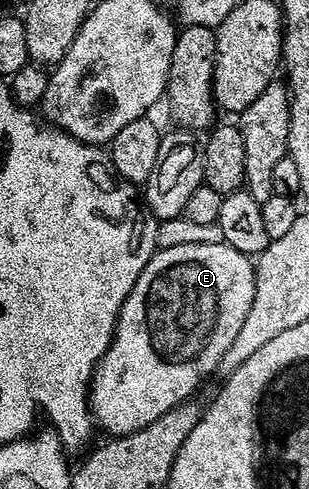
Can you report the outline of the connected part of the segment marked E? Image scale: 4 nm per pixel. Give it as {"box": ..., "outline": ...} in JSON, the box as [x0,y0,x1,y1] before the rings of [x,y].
{"box":[88,240,256,437],"outline":[[[223,240],[218,243],[182,243],[178,247],[157,248],[156,252],[152,254],[152,258],[146,263],[142,275],[138,275],[138,283],[134,283],[130,295],[126,295],[126,303],[122,303],[122,311],[116,324],[116,333],[112,336],[112,343],[104,353],[104,358],[96,365],[92,384],[88,386],[88,407],[92,411],[93,422],[99,428],[101,425],[108,435],[124,437],[127,433],[133,433],[154,423],[154,419],[158,419],[158,415],[166,415],[166,411],[170,411],[175,405],[185,404],[191,398],[188,396],[208,376],[213,376],[216,373],[222,355],[230,347],[230,343],[234,343],[238,331],[242,328],[242,323],[246,320],[246,314],[250,312],[250,303],[254,303],[255,282],[256,266],[253,258],[249,254],[224,244]]]}

